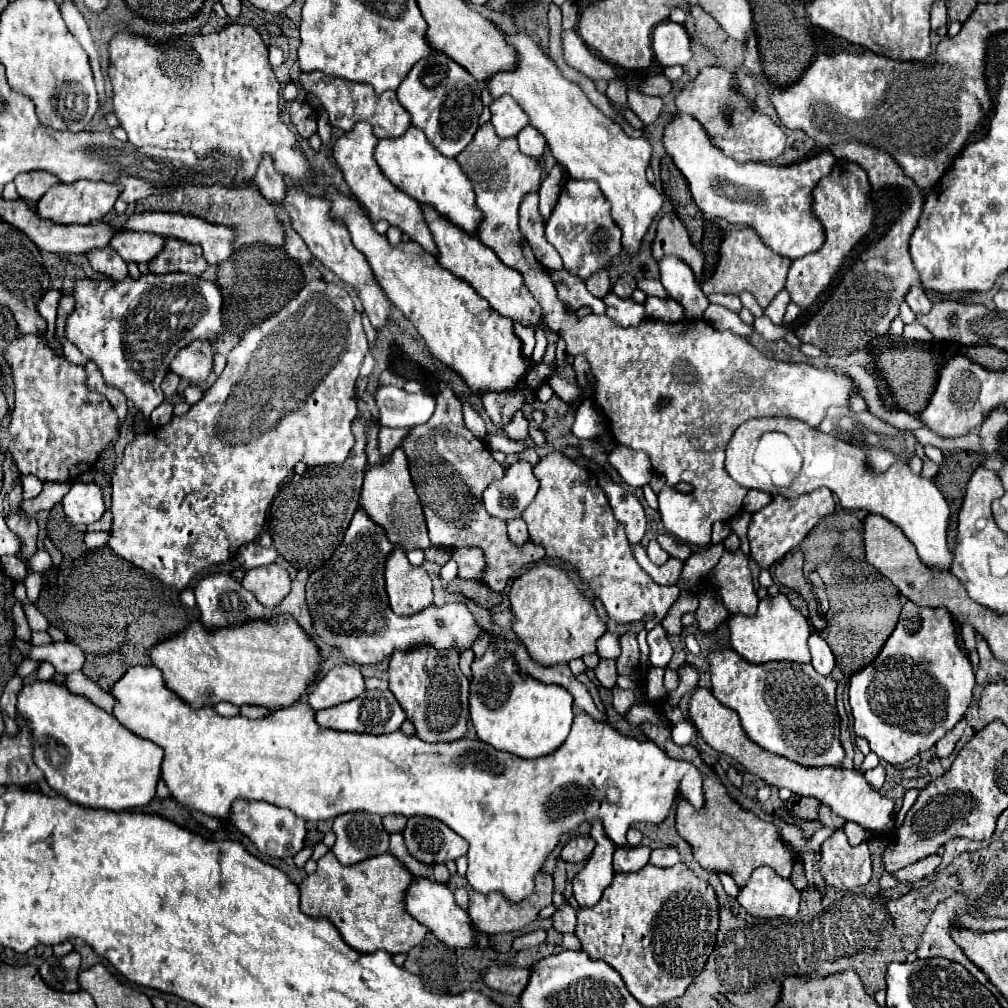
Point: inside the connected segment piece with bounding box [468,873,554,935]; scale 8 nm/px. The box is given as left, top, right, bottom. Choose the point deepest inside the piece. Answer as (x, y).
(492, 914)

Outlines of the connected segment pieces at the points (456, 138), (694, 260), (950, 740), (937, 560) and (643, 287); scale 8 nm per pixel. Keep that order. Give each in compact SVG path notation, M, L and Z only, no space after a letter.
M442 51L420 59L396 89L398 101L410 113L412 125L422 129L444 157L456 157L472 141L482 113L480 91L480 83Z
M666 213L660 219L656 239L652 243L652 255L656 261L660 261L664 257L680 257L682 261L686 261L690 265L696 281L702 283L702 273L704 273L702 253L698 249L694 249L682 221L674 213Z
M966 719L958 721L956 727L950 729L950 731L936 743L936 755L938 755L938 757L946 757L946 755L950 755L952 749L954 749L954 745L956 745L956 741L958 741L958 739L962 737L962 733L966 731L966 727L968 727Z
M750 419L742 423L736 433L732 435L728 447L726 447L726 463L724 463L728 475L746 489L758 489L772 495L784 495L787 498L796 498L801 494L810 493L814 489L826 487L830 489L842 507L846 509L864 509L868 513L876 513L892 521L902 529L902 533L914 543L920 561L934 573L948 573L952 567L952 551L948 549L948 521L950 521L950 507L940 493L940 489L910 471L908 465L896 463L886 473L874 475L864 465L864 451L860 447L854 447L848 441L836 439L832 435L822 433L820 429L814 429L798 419Z
M648 279L648 283L640 283L638 285L640 291L644 291L646 295L656 295L656 297L668 297L666 289L662 287L662 283L658 279Z

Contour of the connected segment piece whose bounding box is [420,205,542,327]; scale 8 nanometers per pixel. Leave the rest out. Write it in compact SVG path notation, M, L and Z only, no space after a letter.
M420 205L422 215L428 223L428 229L432 233L432 239L438 247L438 261L440 265L444 265L444 269L450 269L452 273L456 273L458 277L462 277L468 285L472 285L476 289L476 293L480 297L484 297L492 309L496 309L500 315L510 317L512 321L522 321L524 325L542 325L542 313L538 303L532 299L530 291L524 285L524 279L518 271L508 269L498 257L496 253L482 245L476 237L468 237L468 233L460 233L460 229L456 229L456 225L452 225L452 221L444 221L444 217L436 217L436 213L432 213L432 209L424 209L424 205Z

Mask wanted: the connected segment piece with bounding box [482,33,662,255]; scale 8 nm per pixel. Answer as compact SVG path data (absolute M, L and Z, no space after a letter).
M506 33L504 37L508 45L516 49L516 65L510 71L492 75L482 87L494 99L502 93L512 95L530 117L530 125L544 135L554 159L564 165L572 179L594 179L598 183L606 201L612 205L610 213L614 223L622 229L624 251L636 255L654 217L662 209L662 195L646 179L652 145L644 137L628 137L620 125L612 123L600 109L596 109L576 83L560 75L556 65L534 39L522 33Z

